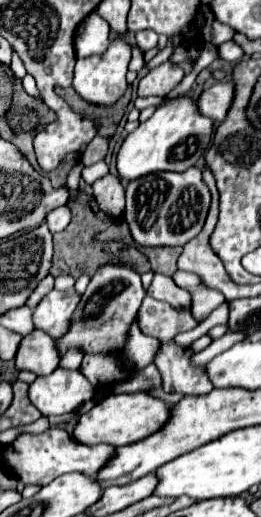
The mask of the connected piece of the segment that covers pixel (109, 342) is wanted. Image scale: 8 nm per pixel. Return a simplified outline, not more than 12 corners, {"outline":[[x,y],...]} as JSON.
{"outline":[[102,265],[56,341],[124,349],[146,291],[132,267]]}

